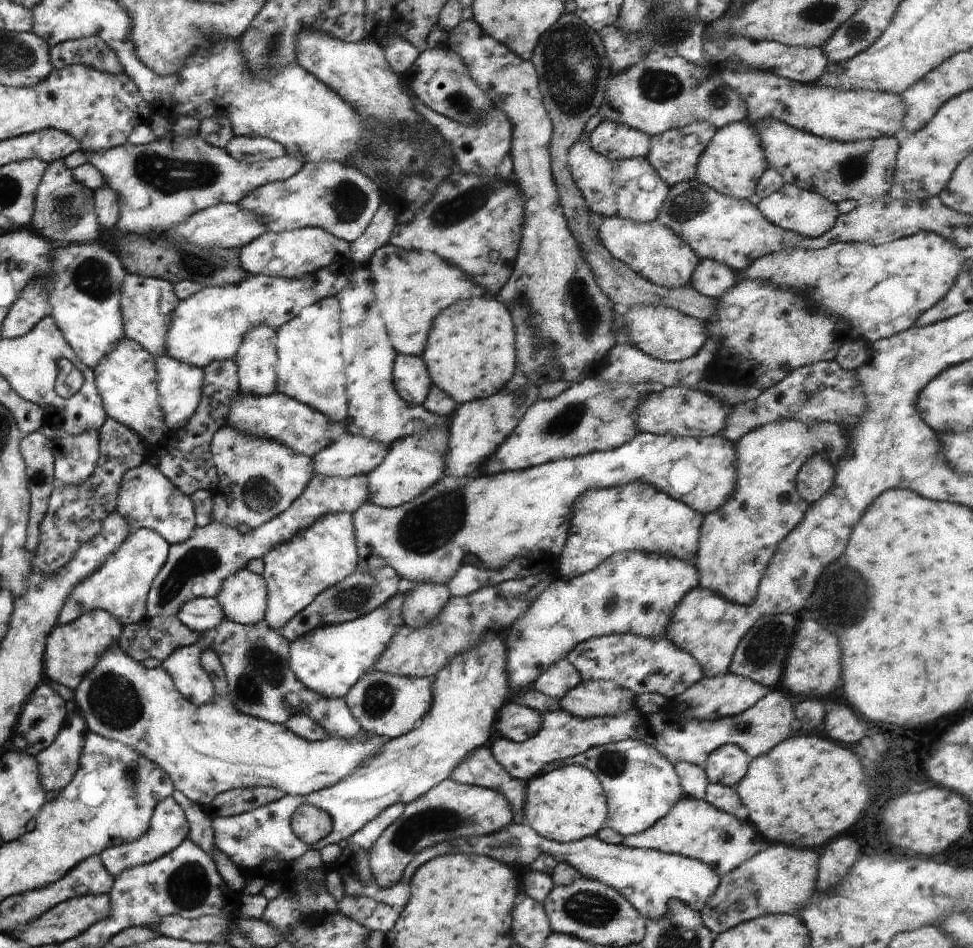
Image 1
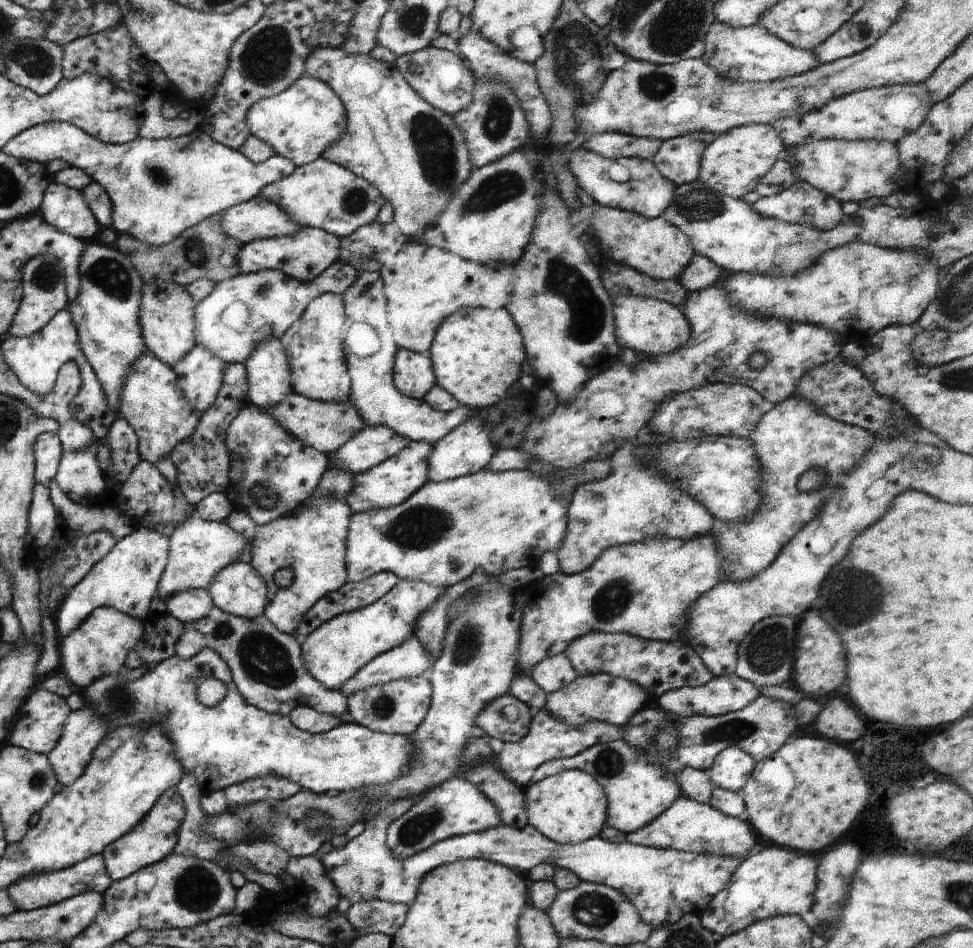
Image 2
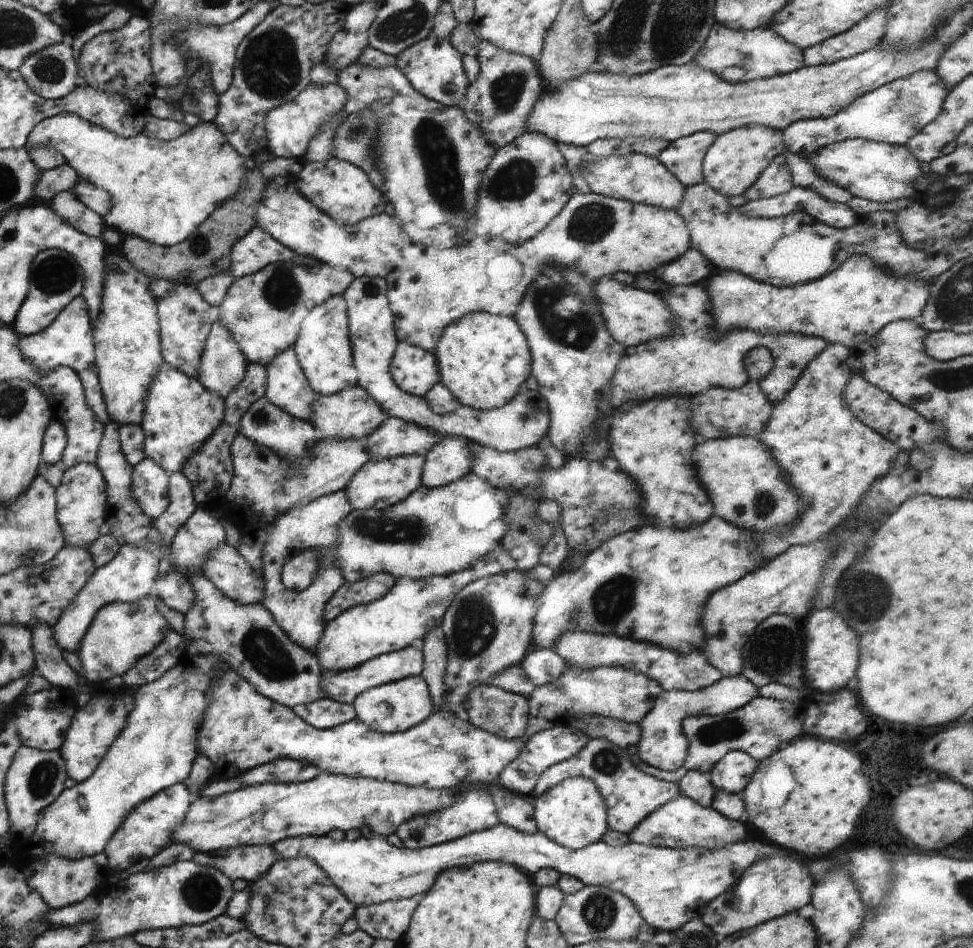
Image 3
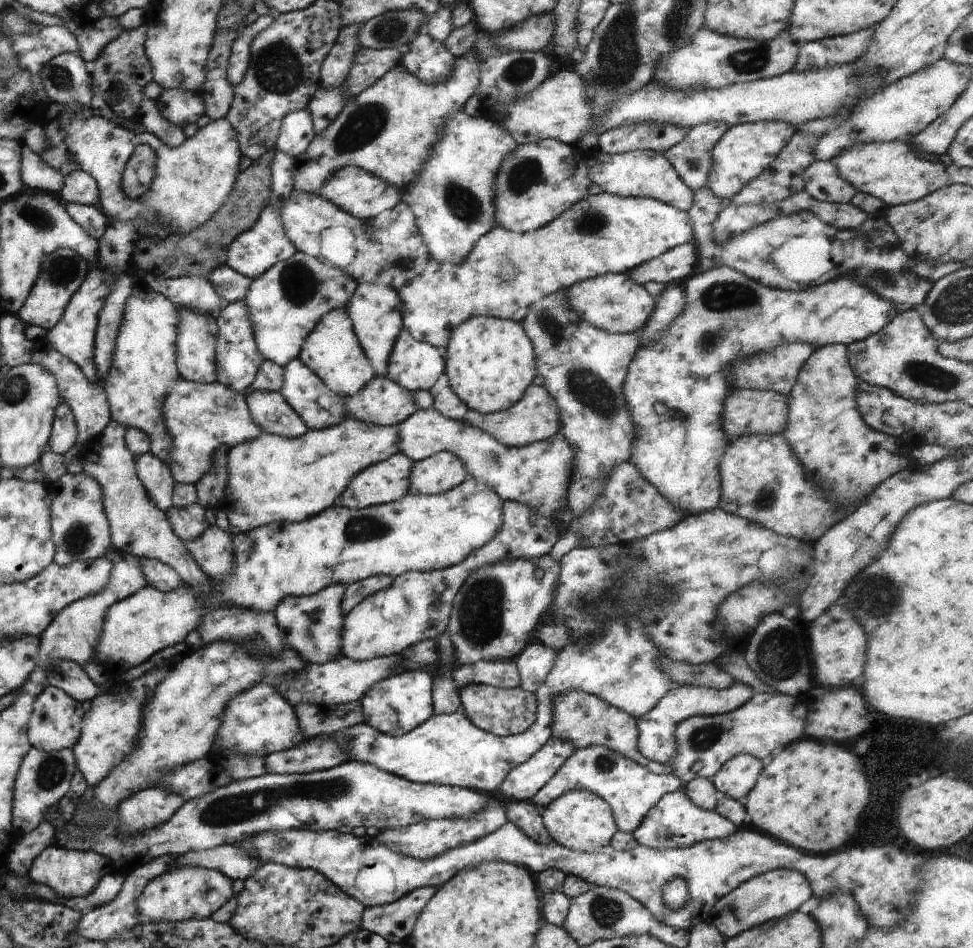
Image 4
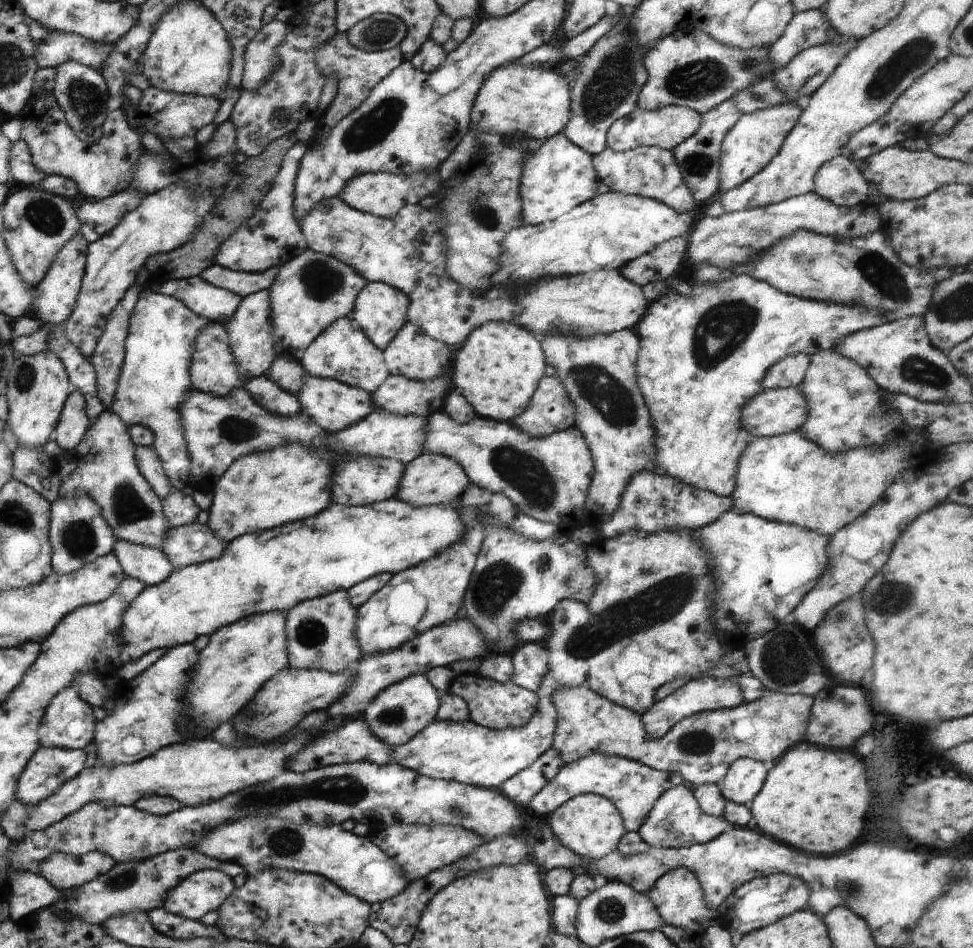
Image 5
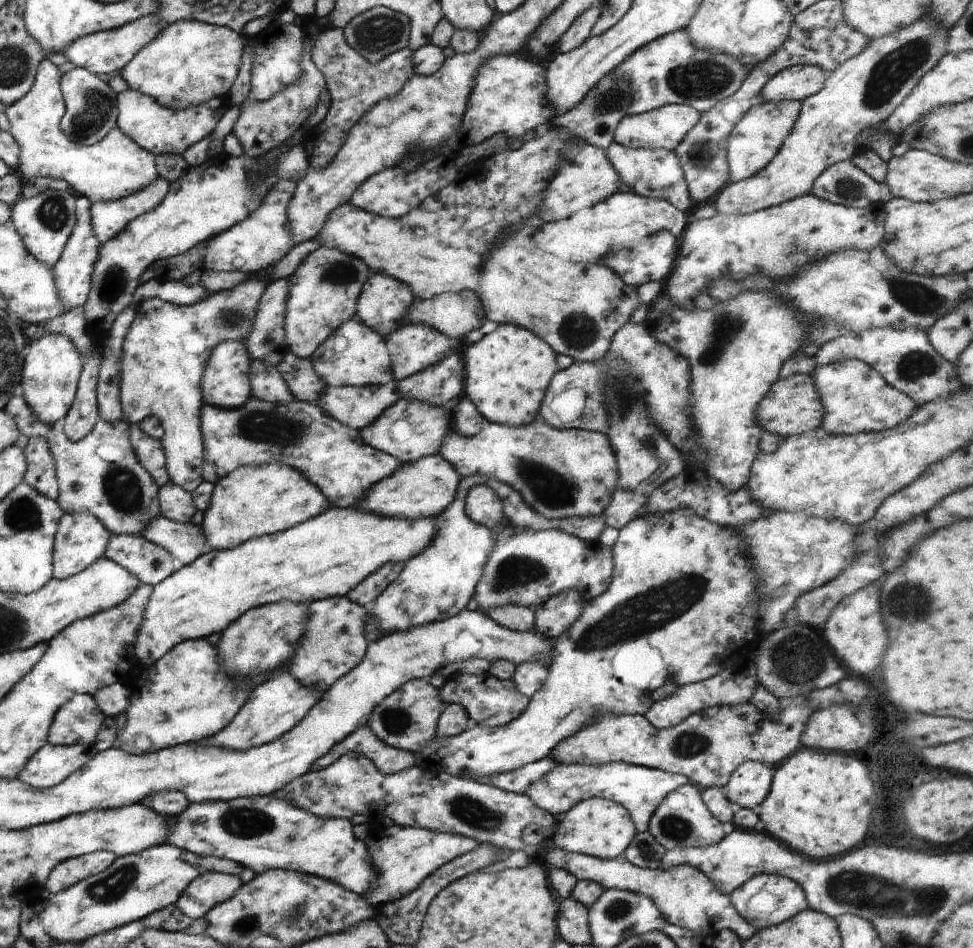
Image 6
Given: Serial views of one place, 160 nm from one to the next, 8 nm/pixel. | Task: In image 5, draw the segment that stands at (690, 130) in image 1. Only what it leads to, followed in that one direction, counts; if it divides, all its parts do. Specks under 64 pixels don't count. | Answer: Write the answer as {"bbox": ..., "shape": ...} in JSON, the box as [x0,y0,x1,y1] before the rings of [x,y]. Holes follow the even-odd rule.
{"bbox":[673,100,741,203],"shape":[[[726,100],[716,108],[704,113],[701,116],[701,124],[698,131],[684,140],[679,146],[673,149],[673,154],[680,168],[682,180],[686,187],[692,192],[692,196],[697,203],[706,202],[712,196],[716,195],[720,190],[718,182],[718,172],[720,165],[721,143],[728,130],[738,122],[741,118],[740,110],[736,110],[734,100]]]}

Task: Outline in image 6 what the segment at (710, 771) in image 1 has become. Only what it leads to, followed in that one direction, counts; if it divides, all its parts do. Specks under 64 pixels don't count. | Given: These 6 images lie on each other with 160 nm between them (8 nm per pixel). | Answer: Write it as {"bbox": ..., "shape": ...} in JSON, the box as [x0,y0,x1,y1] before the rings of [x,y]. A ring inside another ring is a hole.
{"bbox":[724,761,774,810],"shape":[[[758,761],[743,762],[724,786],[728,800],[736,808],[757,810],[770,792],[774,769]]]}

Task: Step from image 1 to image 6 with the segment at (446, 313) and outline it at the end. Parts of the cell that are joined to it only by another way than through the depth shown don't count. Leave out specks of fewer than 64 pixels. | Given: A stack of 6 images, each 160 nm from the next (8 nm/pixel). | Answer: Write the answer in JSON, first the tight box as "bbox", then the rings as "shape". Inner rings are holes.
{"bbox":[463,324,556,427],"shape":[[[511,324],[491,325],[482,340],[471,343],[464,353],[465,381],[463,395],[467,396],[480,414],[490,422],[511,427],[521,427],[539,420],[539,408],[548,385],[556,374],[554,349],[530,329]]]}

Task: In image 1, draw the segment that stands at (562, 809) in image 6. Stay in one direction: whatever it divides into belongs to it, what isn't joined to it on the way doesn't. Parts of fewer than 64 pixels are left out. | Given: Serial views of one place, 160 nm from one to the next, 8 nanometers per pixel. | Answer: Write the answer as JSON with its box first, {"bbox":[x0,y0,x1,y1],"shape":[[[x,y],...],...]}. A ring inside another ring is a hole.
{"bbox":[559,739,684,838],"shape":[[[639,739],[596,746],[559,763],[561,764],[580,765],[596,774],[608,806],[608,818],[603,829],[614,830],[623,838],[654,826],[684,797],[673,765],[652,744]]]}

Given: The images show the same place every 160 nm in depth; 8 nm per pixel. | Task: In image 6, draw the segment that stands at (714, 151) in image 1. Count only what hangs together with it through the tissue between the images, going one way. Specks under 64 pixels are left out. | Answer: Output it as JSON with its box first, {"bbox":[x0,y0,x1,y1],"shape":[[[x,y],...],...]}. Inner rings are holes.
{"bbox":[727,101,800,182],"shape":[[[756,101],[750,107],[727,138],[727,161],[732,182],[747,179],[759,173],[775,157],[784,139],[793,129],[800,111],[800,101],[765,103]]]}

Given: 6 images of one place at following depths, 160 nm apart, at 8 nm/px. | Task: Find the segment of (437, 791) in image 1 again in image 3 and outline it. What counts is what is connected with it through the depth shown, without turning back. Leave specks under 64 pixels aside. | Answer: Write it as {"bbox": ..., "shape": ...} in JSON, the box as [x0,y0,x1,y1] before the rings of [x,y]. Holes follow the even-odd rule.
{"bbox":[395,788,499,850],"shape":[[[486,788],[478,790],[468,790],[460,795],[448,808],[432,814],[418,814],[414,818],[409,818],[402,825],[398,826],[395,832],[402,841],[404,848],[408,850],[418,850],[432,845],[442,844],[466,836],[472,832],[478,832],[492,828],[499,823],[496,807],[492,802],[492,797]]]}

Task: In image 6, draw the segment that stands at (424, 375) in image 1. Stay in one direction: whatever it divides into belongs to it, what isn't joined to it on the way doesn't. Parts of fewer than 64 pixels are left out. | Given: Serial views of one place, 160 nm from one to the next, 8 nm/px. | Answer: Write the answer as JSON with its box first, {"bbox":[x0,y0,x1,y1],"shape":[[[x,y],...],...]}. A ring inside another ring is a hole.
{"bbox":[388,323,454,378],"shape":[[[406,323],[388,333],[388,347],[393,378],[408,378],[452,352],[454,341],[445,334],[420,323]]]}

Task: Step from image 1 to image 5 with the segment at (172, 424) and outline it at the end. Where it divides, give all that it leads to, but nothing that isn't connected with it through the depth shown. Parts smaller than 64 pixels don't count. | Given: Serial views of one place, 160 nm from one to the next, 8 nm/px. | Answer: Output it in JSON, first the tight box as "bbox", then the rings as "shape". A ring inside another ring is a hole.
{"bbox":[224,291,276,385],"shape":[[[259,291],[242,299],[238,309],[224,325],[228,332],[230,350],[234,356],[234,364],[236,364],[240,382],[245,385],[252,378],[266,375],[276,357],[275,340],[272,336],[272,324],[270,324],[268,291]]]}

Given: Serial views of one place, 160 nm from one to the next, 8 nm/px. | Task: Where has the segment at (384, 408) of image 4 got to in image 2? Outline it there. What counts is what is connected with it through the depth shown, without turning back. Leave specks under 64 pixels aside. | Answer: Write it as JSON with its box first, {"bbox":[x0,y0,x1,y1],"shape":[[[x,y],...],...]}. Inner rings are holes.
{"bbox":[264,393,366,456],"shape":[[[293,393],[288,398],[284,398],[280,404],[264,408],[264,412],[268,412],[286,432],[294,434],[306,446],[310,446],[326,456],[339,450],[352,436],[366,427],[354,404],[349,400],[346,402],[318,402]]]}

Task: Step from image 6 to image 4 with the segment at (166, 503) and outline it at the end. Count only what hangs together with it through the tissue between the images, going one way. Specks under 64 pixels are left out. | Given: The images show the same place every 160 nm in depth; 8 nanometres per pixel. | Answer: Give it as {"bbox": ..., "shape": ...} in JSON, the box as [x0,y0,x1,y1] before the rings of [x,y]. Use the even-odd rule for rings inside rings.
{"bbox":[168,502,209,542],"shape":[[[197,502],[186,507],[175,506],[168,515],[171,527],[182,542],[199,537],[206,528],[209,528],[205,520],[205,509]]]}

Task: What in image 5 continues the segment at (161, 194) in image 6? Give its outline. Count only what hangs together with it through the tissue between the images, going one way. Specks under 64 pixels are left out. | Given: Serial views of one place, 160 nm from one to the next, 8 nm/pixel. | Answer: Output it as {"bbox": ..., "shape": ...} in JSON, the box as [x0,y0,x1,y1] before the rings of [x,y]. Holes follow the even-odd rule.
{"bbox":[75,188,144,245],"shape":[[[134,188],[123,189],[103,200],[81,198],[76,202],[75,213],[82,227],[79,233],[90,245],[99,241],[122,221],[124,214],[131,212],[142,202],[144,194]]]}

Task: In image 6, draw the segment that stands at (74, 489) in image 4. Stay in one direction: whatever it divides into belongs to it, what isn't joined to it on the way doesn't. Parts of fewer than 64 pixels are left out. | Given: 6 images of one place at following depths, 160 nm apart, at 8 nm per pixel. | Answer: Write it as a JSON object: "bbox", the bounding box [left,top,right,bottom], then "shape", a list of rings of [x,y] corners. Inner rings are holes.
{"bbox":[55,512,112,580],"shape":[[[64,512],[64,518],[59,523],[60,534],[55,534],[56,579],[62,580],[82,573],[84,569],[98,561],[107,552],[107,544],[112,534],[100,519],[91,514]]]}

